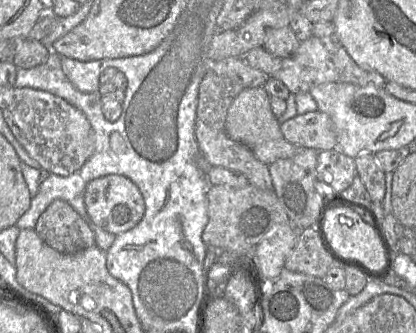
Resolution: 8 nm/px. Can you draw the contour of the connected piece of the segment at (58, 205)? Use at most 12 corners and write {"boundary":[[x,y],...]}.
{"boundary":[[52,201],[35,226],[62,254],[96,245],[66,201]]}

